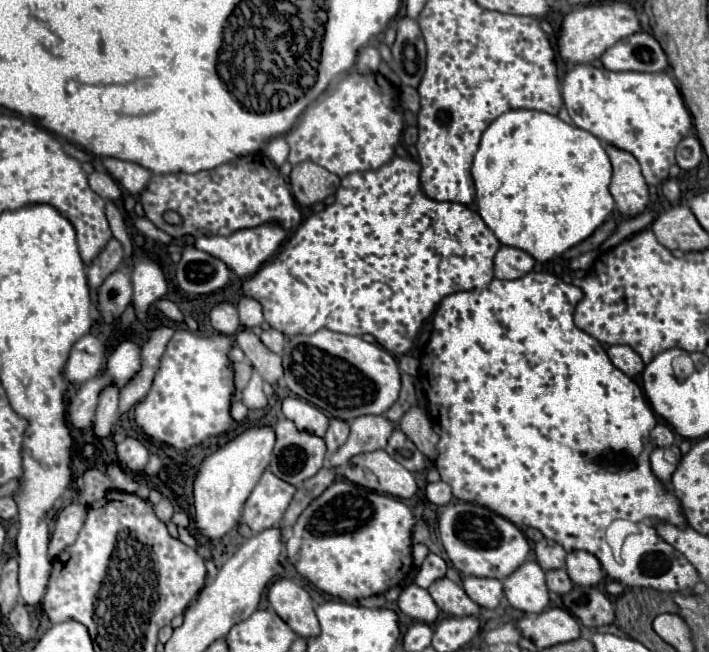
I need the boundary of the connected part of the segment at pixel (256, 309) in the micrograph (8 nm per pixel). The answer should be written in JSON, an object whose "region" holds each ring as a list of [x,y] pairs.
{"region":[[[240,298],[238,302],[238,316],[242,328],[254,328],[262,324],[262,306],[252,298]]]}

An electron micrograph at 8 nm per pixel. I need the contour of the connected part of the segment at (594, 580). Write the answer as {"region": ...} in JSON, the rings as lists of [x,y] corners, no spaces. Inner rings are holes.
{"region":[[[584,550],[568,554],[566,572],[576,586],[596,586],[604,578],[604,570],[598,558]]]}

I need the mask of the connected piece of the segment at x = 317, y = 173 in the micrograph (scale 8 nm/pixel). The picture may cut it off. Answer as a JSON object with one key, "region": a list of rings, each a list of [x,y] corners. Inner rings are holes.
{"region":[[[300,162],[292,168],[290,186],[300,206],[312,206],[332,196],[340,186],[340,178],[314,162]]]}

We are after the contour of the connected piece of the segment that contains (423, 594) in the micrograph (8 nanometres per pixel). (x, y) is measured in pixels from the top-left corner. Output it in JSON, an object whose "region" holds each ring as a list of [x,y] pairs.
{"region":[[[410,584],[402,590],[398,598],[398,606],[410,618],[426,622],[426,624],[432,624],[438,618],[438,606],[434,604],[432,596],[416,584]]]}

